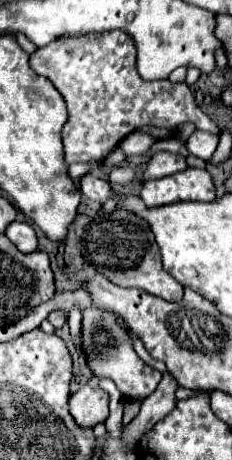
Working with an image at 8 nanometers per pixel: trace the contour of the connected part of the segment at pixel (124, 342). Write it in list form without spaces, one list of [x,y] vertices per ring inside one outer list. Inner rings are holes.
[[[85,309],[83,313],[83,351],[87,355],[87,365],[93,377],[109,377],[115,381],[119,391],[125,397],[147,397],[162,379],[162,373],[149,367],[139,355],[133,351],[131,339],[127,333],[115,323],[115,315],[99,309]]]

